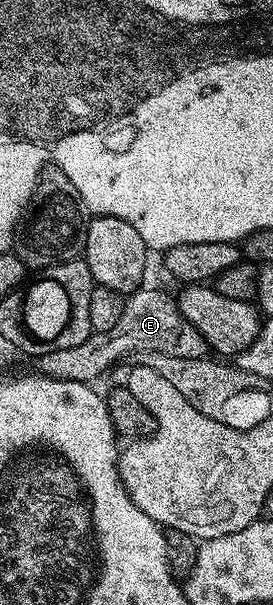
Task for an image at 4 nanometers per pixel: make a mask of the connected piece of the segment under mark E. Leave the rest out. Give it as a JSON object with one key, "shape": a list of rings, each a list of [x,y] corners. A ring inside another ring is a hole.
{"shape":[[[142,287],[126,298],[122,318],[110,331],[93,332],[76,347],[48,352],[38,358],[38,372],[65,382],[90,384],[96,382],[95,379],[121,357],[145,351],[159,351],[160,354],[175,355],[176,358],[201,358],[208,354],[209,348],[196,327],[185,320],[171,293]]]}

